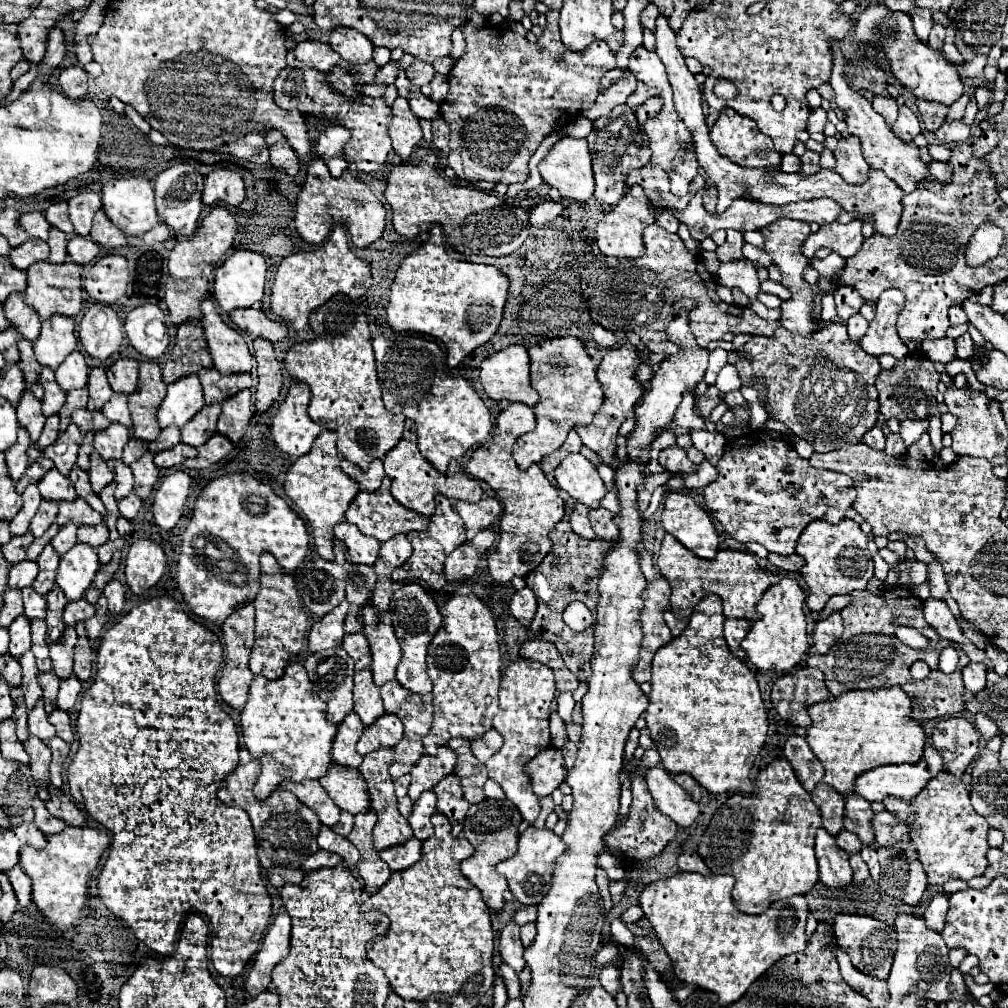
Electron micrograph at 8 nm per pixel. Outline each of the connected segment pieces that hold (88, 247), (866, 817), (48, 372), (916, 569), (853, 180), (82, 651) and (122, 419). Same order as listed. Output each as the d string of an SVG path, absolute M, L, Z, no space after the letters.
M73 235L67 243L67 253L71 255L71 259L79 265L87 265L91 263L97 255L99 255L99 243L95 243L93 239L89 237L83 237L83 235Z
M851 793L847 797L847 803L845 803L845 829L857 833L865 845L875 843L875 831L871 827L873 815L875 813L871 811L869 801L865 801L863 797L859 797L855 793Z
M51 367L41 369L41 383L43 383L43 389L45 389L43 415L49 417L49 415L53 415L53 413L57 413L61 409L63 399L65 399L65 391L55 381L55 371Z
M916 561L910 571L910 580L913 585L919 585L927 579L927 566L921 561Z
M847 137L841 139L837 149L835 149L835 159L837 159L837 167L835 171L851 185L861 185L867 181L869 175L869 165L863 157L859 139L855 137Z
M77 623L75 629L77 629L77 635L79 635L79 641L75 645L73 673L81 681L87 681L91 677L91 667L93 667L93 649L91 649L91 643L89 643L89 637L87 637L87 631L85 631L85 625L83 623Z
M113 393L113 397L103 405L103 413L109 421L117 421L117 423L131 429L131 415L129 415L127 401L129 401L129 395Z

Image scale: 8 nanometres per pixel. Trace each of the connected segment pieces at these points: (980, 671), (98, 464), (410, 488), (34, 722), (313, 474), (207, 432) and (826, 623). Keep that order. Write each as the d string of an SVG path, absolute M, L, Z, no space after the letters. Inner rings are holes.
M969 663L963 671L963 683L965 683L965 689L973 691L973 693L979 693L985 689L985 683L987 683L987 667L983 663Z
M97 451L91 453L91 469L89 469L89 477L91 477L91 485L93 491L99 493L107 483L113 481L113 471L107 467L107 461L101 459L101 455Z
M403 431L403 437L405 435L407 435L407 439L413 439L413 441L402 438L393 447L393 451L387 451L387 455L383 457L385 473L391 479L391 495L401 505L405 505L407 509L413 509L417 513L419 511L431 511L431 515L433 515L437 493L447 495L449 499L461 499L461 501L469 501L469 503L477 503L483 497L483 489L481 489L479 481L475 477L471 477L467 471L463 471L457 461L449 463L447 473L439 473L427 459L423 459L423 455L419 455L419 449L417 449L417 443L415 443L417 441L415 431L413 431L413 435Z
M41 699L29 711L29 733L39 737L41 741L47 741L47 739L51 739L55 735L55 727L47 721L47 713L45 713L45 707L43 707Z
M323 431L315 439L311 451L307 455L299 457L289 467L285 483L283 483L287 497L307 517L307 523L309 523L309 529L313 535L313 543L315 543L319 555L323 559L329 559L329 561L333 561L333 557L335 557L333 555L333 527L345 519L345 511L347 511L351 499L359 493L359 483L355 483L339 467L341 457L339 457L337 447L335 447L335 441L337 441L335 437L337 437L335 431Z
M219 403L205 405L203 411L199 411L189 423L183 425L181 441L187 445L193 445L193 447L203 445L215 433L215 423L217 423L219 411L221 411Z
M831 613L827 619L819 621L813 631L813 643L817 653L827 653L827 649L841 637L843 623L839 613Z

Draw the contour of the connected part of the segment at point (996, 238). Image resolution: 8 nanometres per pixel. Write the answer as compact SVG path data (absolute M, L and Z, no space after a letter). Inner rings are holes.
M991 221L981 223L967 243L965 263L969 267L979 267L985 261L989 261L991 257L997 257L1003 241L1005 241L1005 233L999 225L991 223Z

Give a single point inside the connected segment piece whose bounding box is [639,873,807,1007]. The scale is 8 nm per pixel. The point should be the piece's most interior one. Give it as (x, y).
(711, 943)

